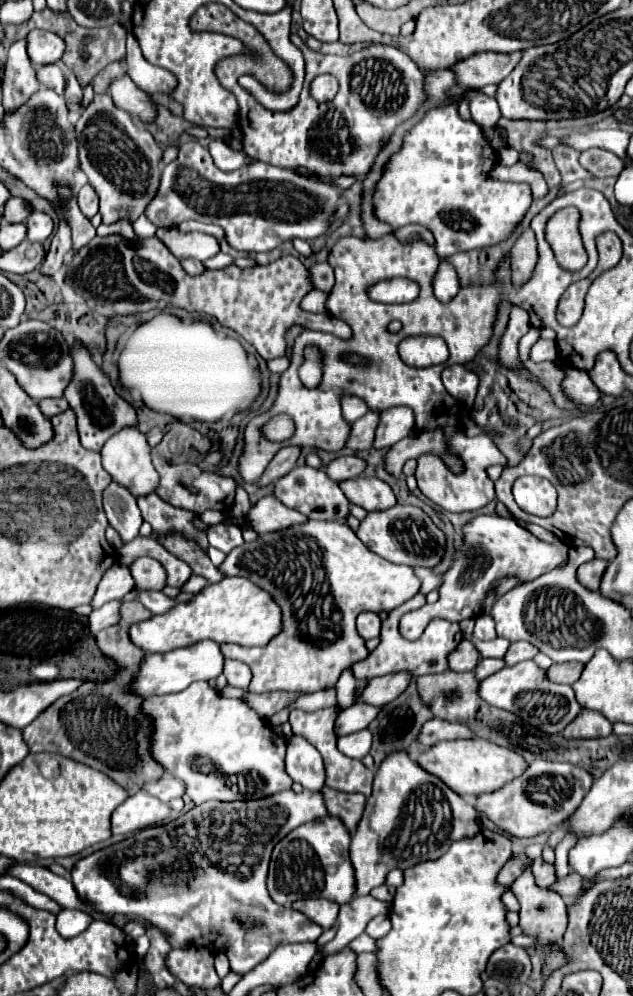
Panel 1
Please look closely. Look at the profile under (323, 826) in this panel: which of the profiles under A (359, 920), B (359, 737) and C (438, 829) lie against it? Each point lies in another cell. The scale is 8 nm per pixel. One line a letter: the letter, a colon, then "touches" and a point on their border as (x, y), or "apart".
A: touches (348, 903)
B: apart
C: touches (353, 866)

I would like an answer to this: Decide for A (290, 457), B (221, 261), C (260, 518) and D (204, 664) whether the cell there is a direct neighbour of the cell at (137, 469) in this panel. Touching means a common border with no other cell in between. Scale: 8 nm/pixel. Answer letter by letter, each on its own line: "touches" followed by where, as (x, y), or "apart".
A: apart
B: apart
C: apart
D: apart

